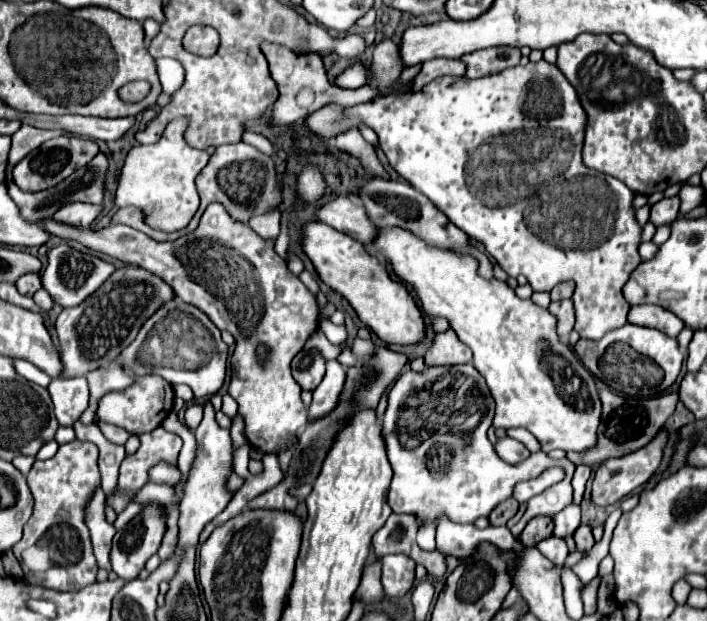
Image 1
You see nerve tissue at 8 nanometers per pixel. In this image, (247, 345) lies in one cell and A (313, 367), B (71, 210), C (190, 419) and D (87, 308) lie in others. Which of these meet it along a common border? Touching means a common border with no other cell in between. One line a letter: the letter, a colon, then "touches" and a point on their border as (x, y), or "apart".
A: touches (291, 372)
B: touches (70, 224)
C: apart
D: touches (155, 275)

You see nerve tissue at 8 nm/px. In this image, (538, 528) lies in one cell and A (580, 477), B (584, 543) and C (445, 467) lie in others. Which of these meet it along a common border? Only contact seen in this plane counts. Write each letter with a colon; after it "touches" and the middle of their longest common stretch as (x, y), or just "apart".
A: apart
B: apart
C: touches (531, 519)

